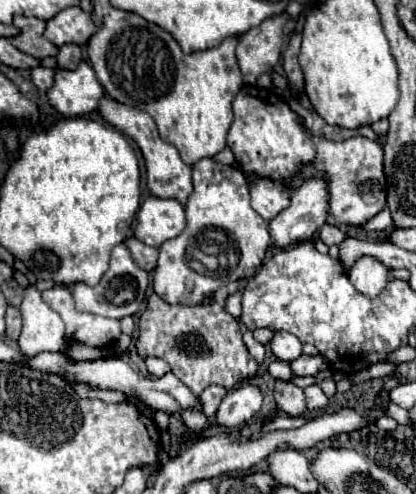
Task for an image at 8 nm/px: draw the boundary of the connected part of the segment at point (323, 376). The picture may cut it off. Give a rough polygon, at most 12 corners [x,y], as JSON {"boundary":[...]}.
{"boundary":[[322,371],[320,389],[332,397],[336,393],[336,383],[330,379],[330,371]]}

